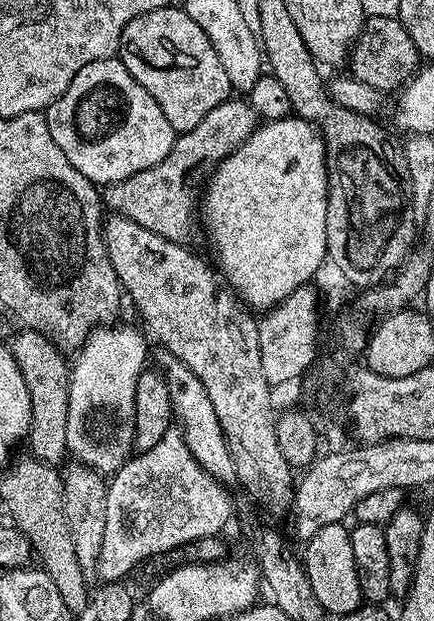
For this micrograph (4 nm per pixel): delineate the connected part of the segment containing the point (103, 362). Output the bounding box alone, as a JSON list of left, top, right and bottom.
[65,323,148,475]

